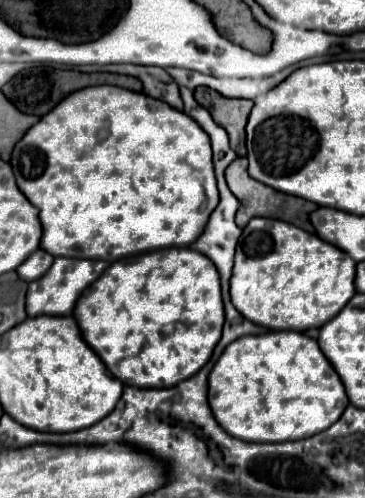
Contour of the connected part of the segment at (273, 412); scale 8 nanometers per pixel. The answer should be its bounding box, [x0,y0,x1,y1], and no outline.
[208,330,348,442]

